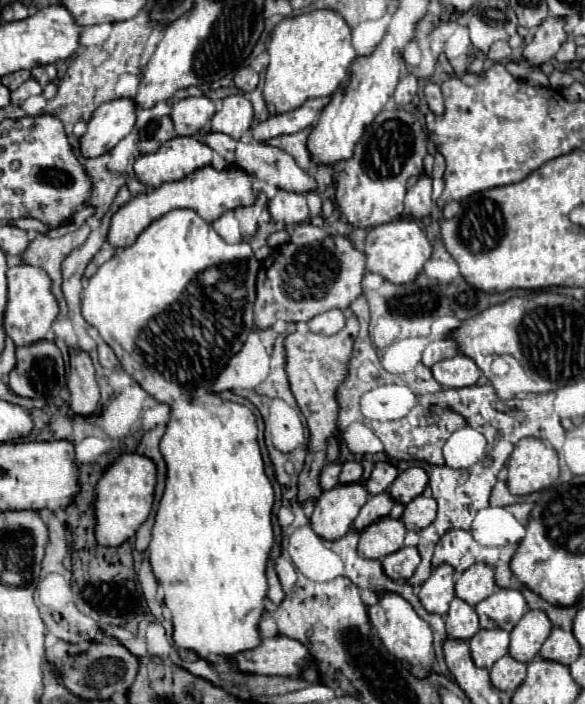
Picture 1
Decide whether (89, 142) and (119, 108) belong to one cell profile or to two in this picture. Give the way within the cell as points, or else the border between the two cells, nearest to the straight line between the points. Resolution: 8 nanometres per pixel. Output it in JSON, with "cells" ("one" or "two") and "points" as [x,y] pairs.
{"cells":"one","points":[[95,143]]}

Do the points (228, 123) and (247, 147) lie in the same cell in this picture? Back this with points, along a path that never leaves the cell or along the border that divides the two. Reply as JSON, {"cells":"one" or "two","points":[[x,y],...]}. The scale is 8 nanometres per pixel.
{"cells":"two","points":[[208,131],[212,133],[225,133],[226,135],[233,137],[234,139],[240,140],[241,137],[249,129],[251,129]]}

